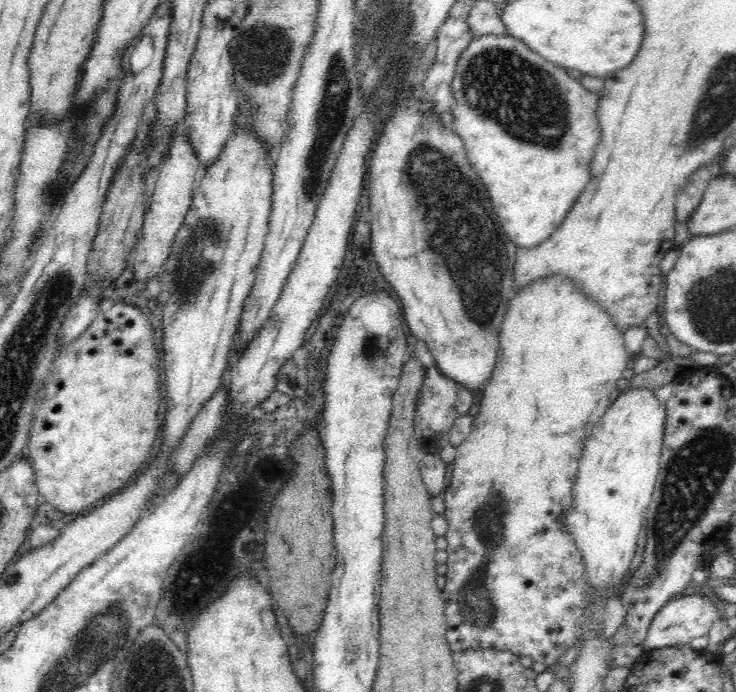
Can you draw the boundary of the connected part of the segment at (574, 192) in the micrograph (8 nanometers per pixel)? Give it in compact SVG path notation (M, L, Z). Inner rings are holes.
M485 34L472 39L472 42L469 42L468 46L462 50L462 54L458 56L458 60L454 64L454 76L452 76L450 84L450 93L452 93L453 98L453 107L450 111L454 116L454 127L451 131L463 142L466 159L468 159L470 167L478 174L480 181L487 189L504 232L508 234L508 238L512 240L513 244L516 244L517 248L539 246L560 226L560 223L568 214L568 210L572 208L572 204L574 204L576 198L580 196L580 193L584 191L590 181L588 164L592 160L593 153L598 147L601 138L601 129L596 115L599 94L584 88L578 77L574 80L564 68L558 68L558 66L546 62L544 58L540 58L534 50L530 50L522 41L508 34Z

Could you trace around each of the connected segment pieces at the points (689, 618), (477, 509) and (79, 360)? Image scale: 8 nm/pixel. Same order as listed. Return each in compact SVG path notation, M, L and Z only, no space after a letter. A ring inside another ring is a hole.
M698 593L675 598L664 604L654 616L646 638L642 642L642 648L646 651L652 651L689 644L693 639L706 637L718 618L719 612L717 612L715 604Z
M548 274L536 280L532 286L524 286L510 300L508 312L499 334L499 351L491 377L484 390L477 398L479 411L466 440L456 447L457 453L450 484L442 494L445 500L445 515L448 519L448 532L445 538L447 546L447 581L442 597L444 600L445 620L447 623L447 643L451 651L469 650L468 648L486 648L508 650L518 656L529 656L534 663L554 666L565 650L572 647L583 634L587 597L589 590L584 581L584 561L580 561L580 551L572 537L564 531L564 525L558 523L560 514L568 506L572 506L572 482L576 480L578 462L594 425L604 416L611 405L611 397L616 390L622 372L631 366L633 358L625 347L623 331L618 330L613 318L595 300L587 297L579 284L568 282L568 278L560 278L558 274Z
M124 302L100 311L82 336L59 354L48 378L46 398L39 404L27 440L41 500L60 512L80 515L128 484L158 434L156 414L162 392L158 389L157 368L150 319L139 307Z

